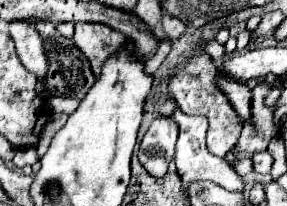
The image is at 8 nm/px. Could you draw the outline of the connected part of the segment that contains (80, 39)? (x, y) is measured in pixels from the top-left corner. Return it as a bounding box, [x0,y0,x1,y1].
[74,22,126,76]

